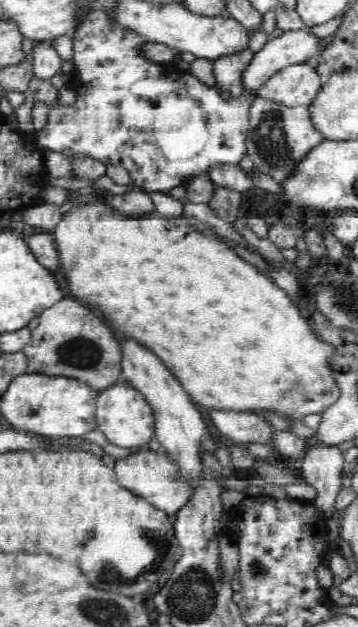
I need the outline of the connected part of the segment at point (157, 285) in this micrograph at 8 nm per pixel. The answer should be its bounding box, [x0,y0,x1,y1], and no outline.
[51,204,340,423]

